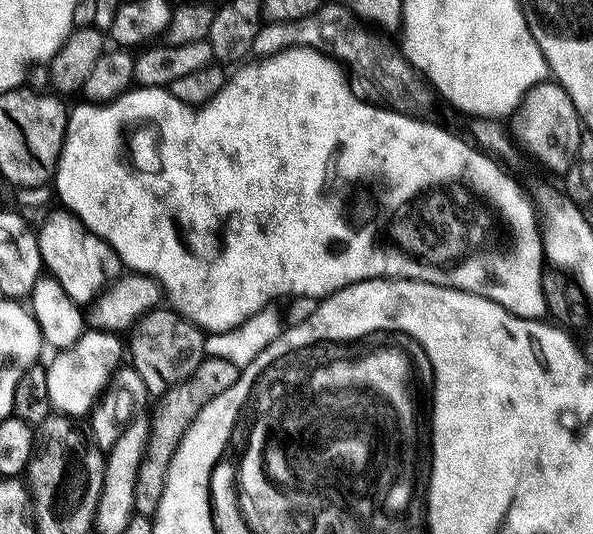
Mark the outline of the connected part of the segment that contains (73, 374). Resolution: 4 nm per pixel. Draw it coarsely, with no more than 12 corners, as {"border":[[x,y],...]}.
{"border":[[84,331],[47,362],[50,403],[91,414],[125,360],[115,333]]}

